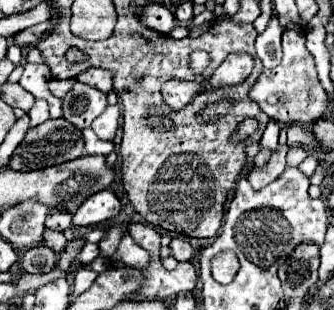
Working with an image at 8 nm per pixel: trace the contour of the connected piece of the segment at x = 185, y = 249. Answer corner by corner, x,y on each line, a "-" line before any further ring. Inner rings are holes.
173,239
169,247
171,247
171,255
173,255
179,263
191,261
191,257
193,257
193,247
191,247
187,241
183,241
183,239

